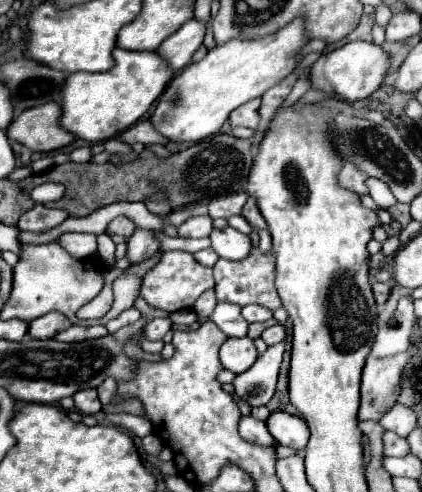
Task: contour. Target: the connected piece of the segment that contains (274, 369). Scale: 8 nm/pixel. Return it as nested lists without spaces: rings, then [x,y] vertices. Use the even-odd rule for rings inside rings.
[[[285,341],[271,346],[265,350],[265,354],[261,354],[257,358],[257,362],[243,374],[239,374],[233,380],[235,386],[235,394],[245,400],[249,406],[265,406],[273,392],[275,392],[275,384],[277,384],[277,374],[279,374],[279,366],[283,360],[283,350],[285,350]]]

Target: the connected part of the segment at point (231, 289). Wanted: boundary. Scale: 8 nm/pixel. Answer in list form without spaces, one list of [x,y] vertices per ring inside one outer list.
[[[251,232],[251,244],[253,252],[245,260],[239,262],[229,262],[219,258],[217,264],[213,266],[215,272],[215,290],[217,290],[217,300],[219,302],[231,302],[237,306],[247,306],[247,304],[259,304],[269,310],[277,310],[281,306],[277,288],[275,288],[275,256],[273,254],[263,254],[259,250],[259,236],[257,232]]]

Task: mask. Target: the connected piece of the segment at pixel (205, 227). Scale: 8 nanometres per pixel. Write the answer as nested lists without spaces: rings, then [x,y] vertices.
[[[191,216],[179,226],[181,238],[205,238],[213,230],[213,218],[211,216]]]

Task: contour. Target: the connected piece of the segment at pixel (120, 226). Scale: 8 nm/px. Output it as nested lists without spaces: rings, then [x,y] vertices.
[[[117,216],[117,218],[107,226],[109,232],[119,234],[119,236],[125,236],[125,238],[131,238],[133,232],[135,232],[135,228],[137,228],[135,222],[133,222],[131,218],[127,218],[127,216]]]

